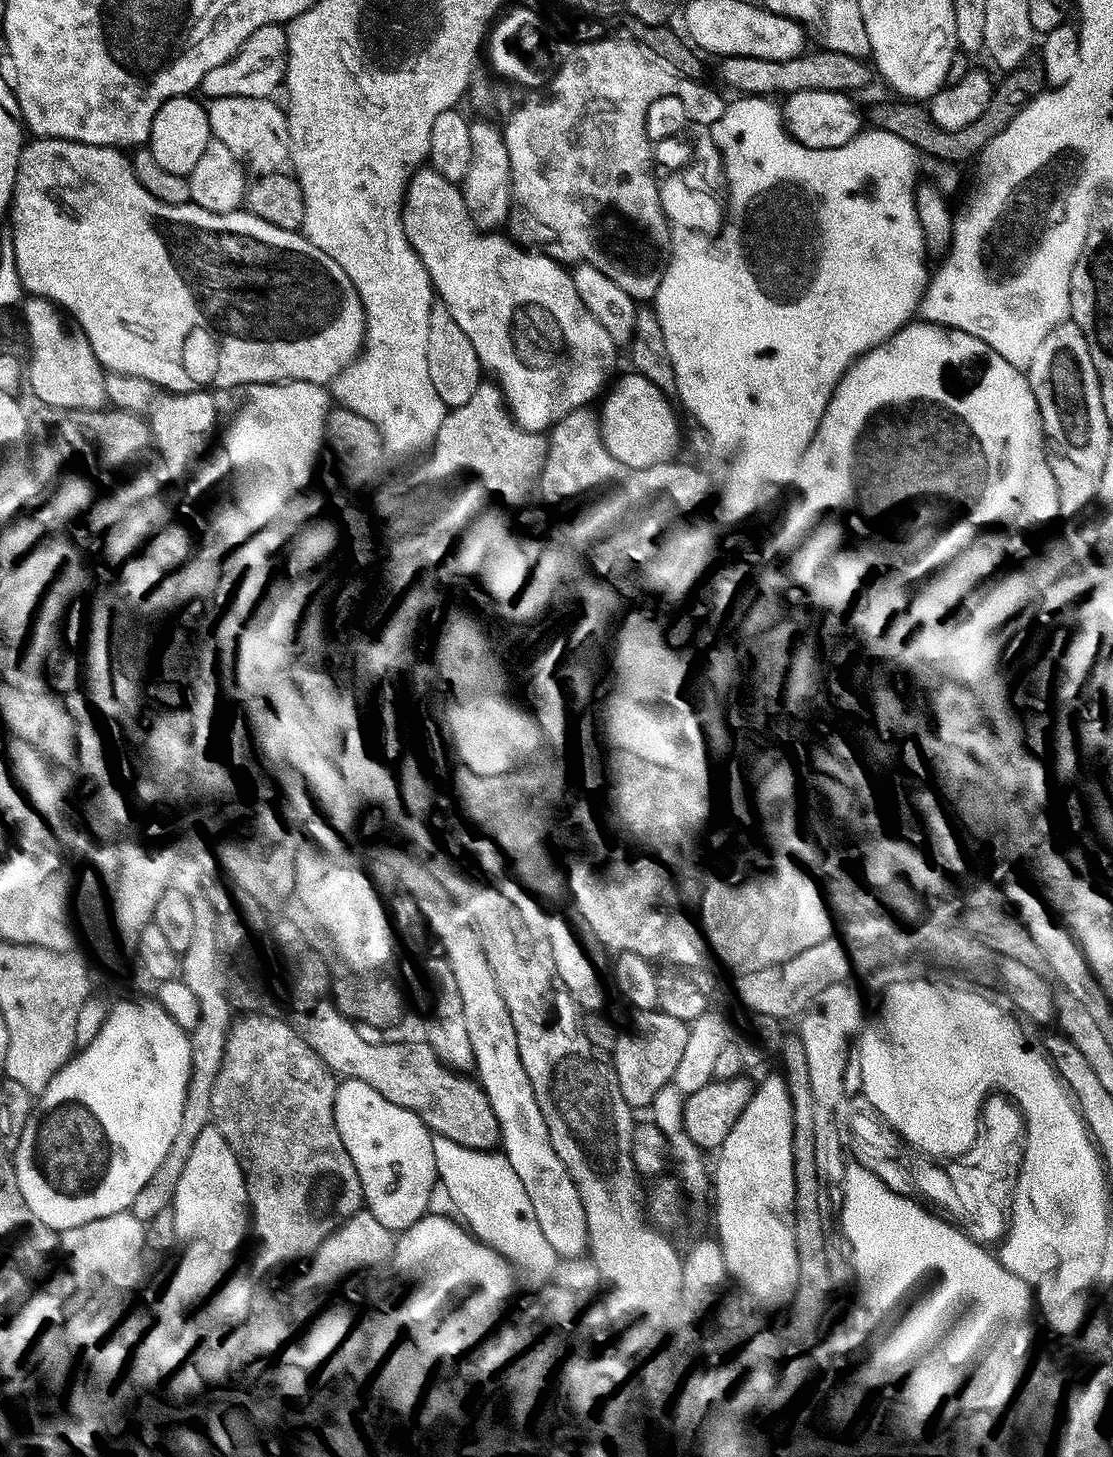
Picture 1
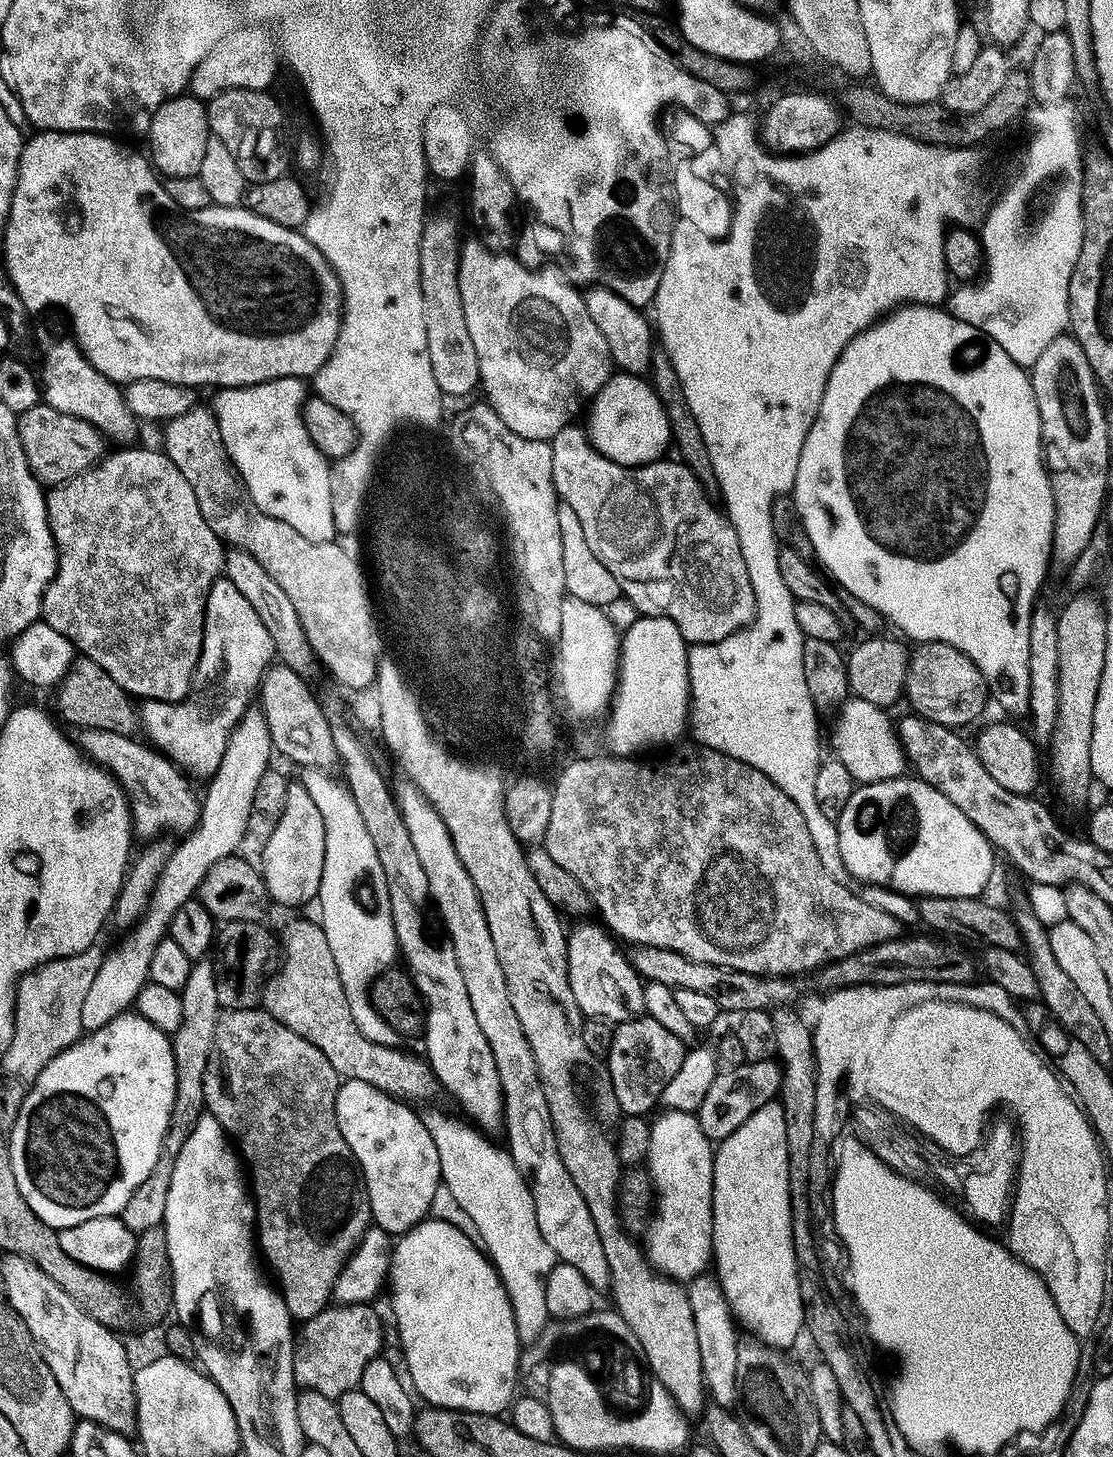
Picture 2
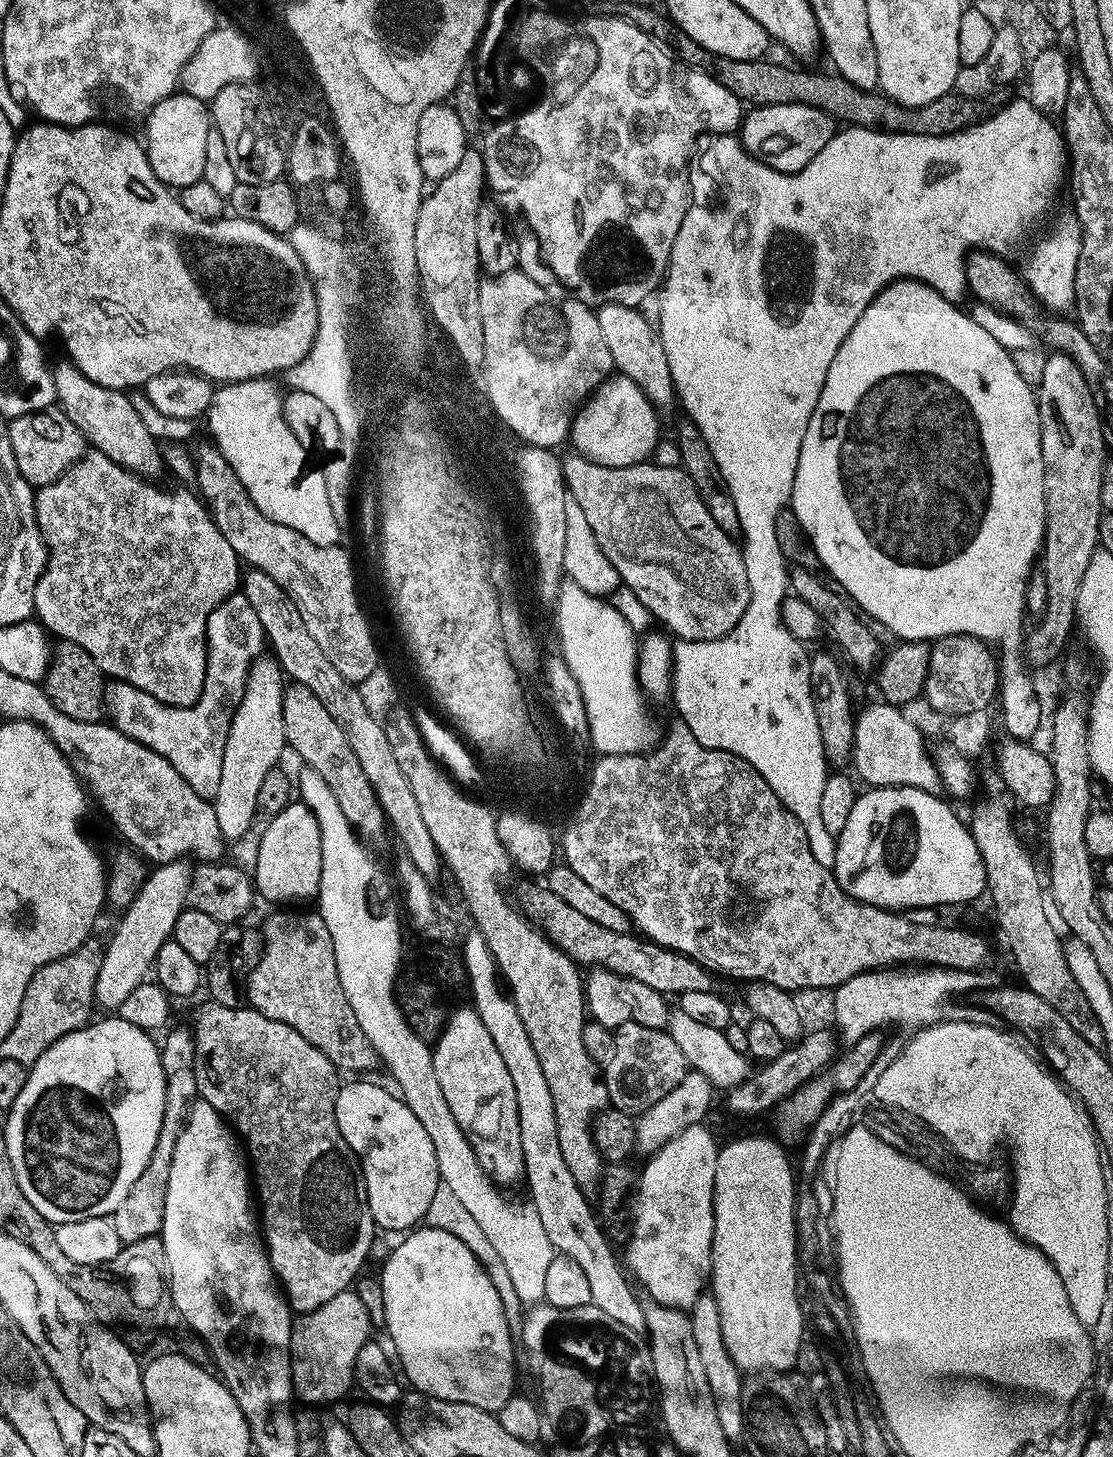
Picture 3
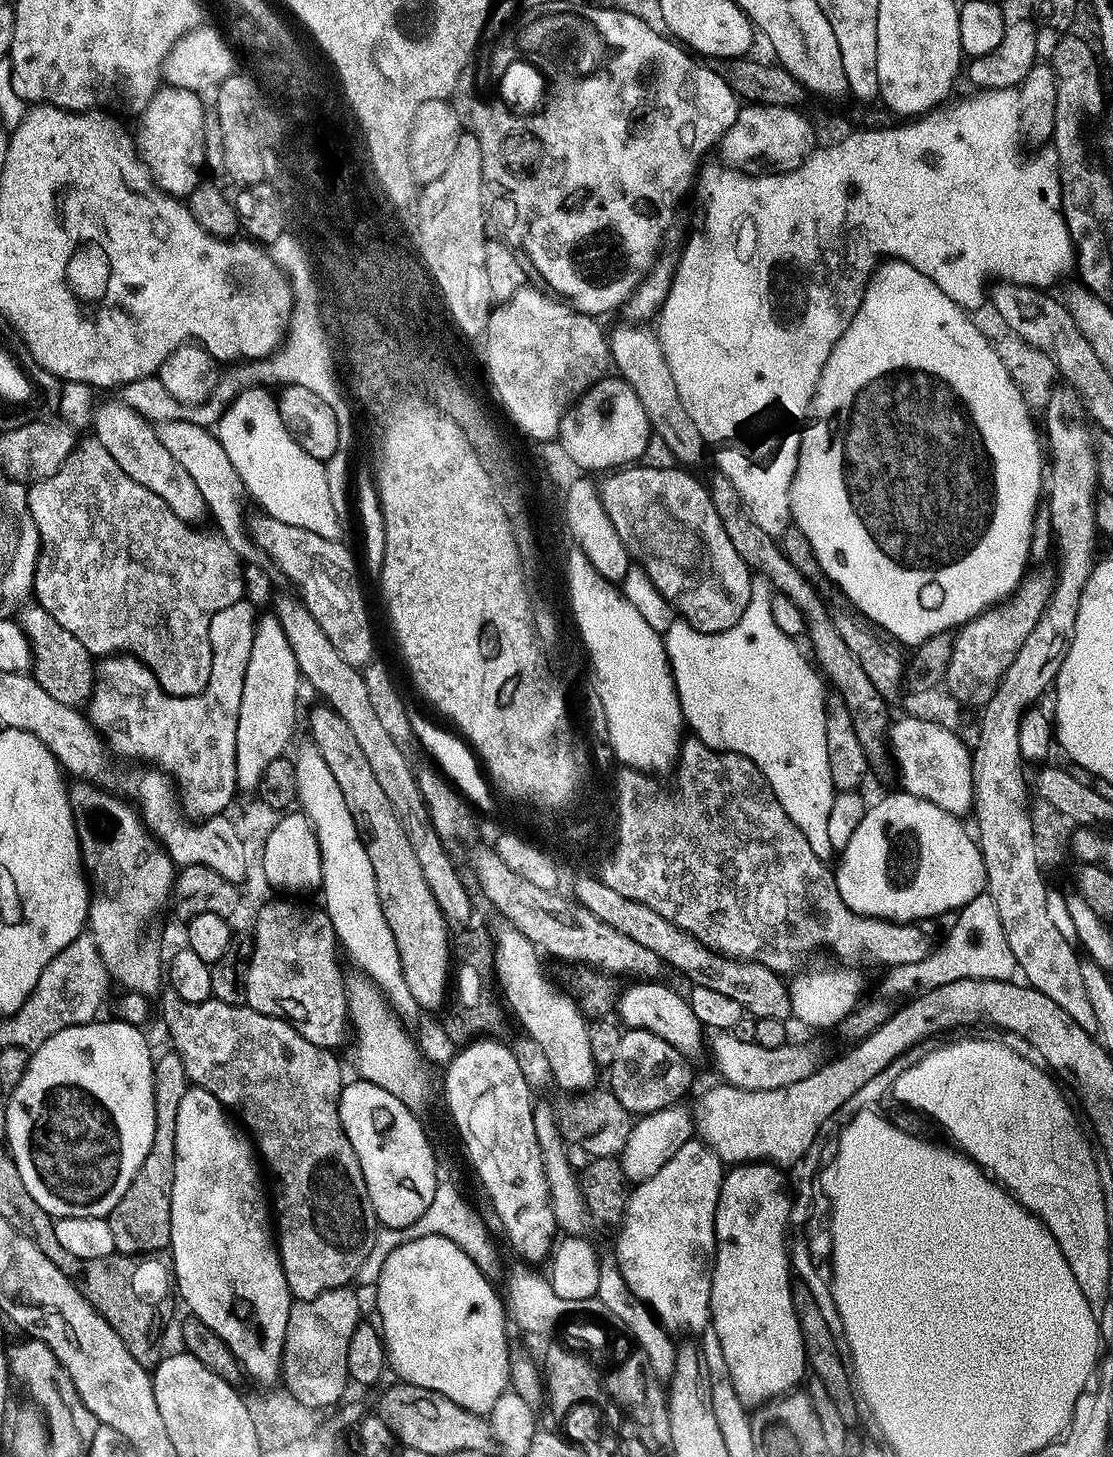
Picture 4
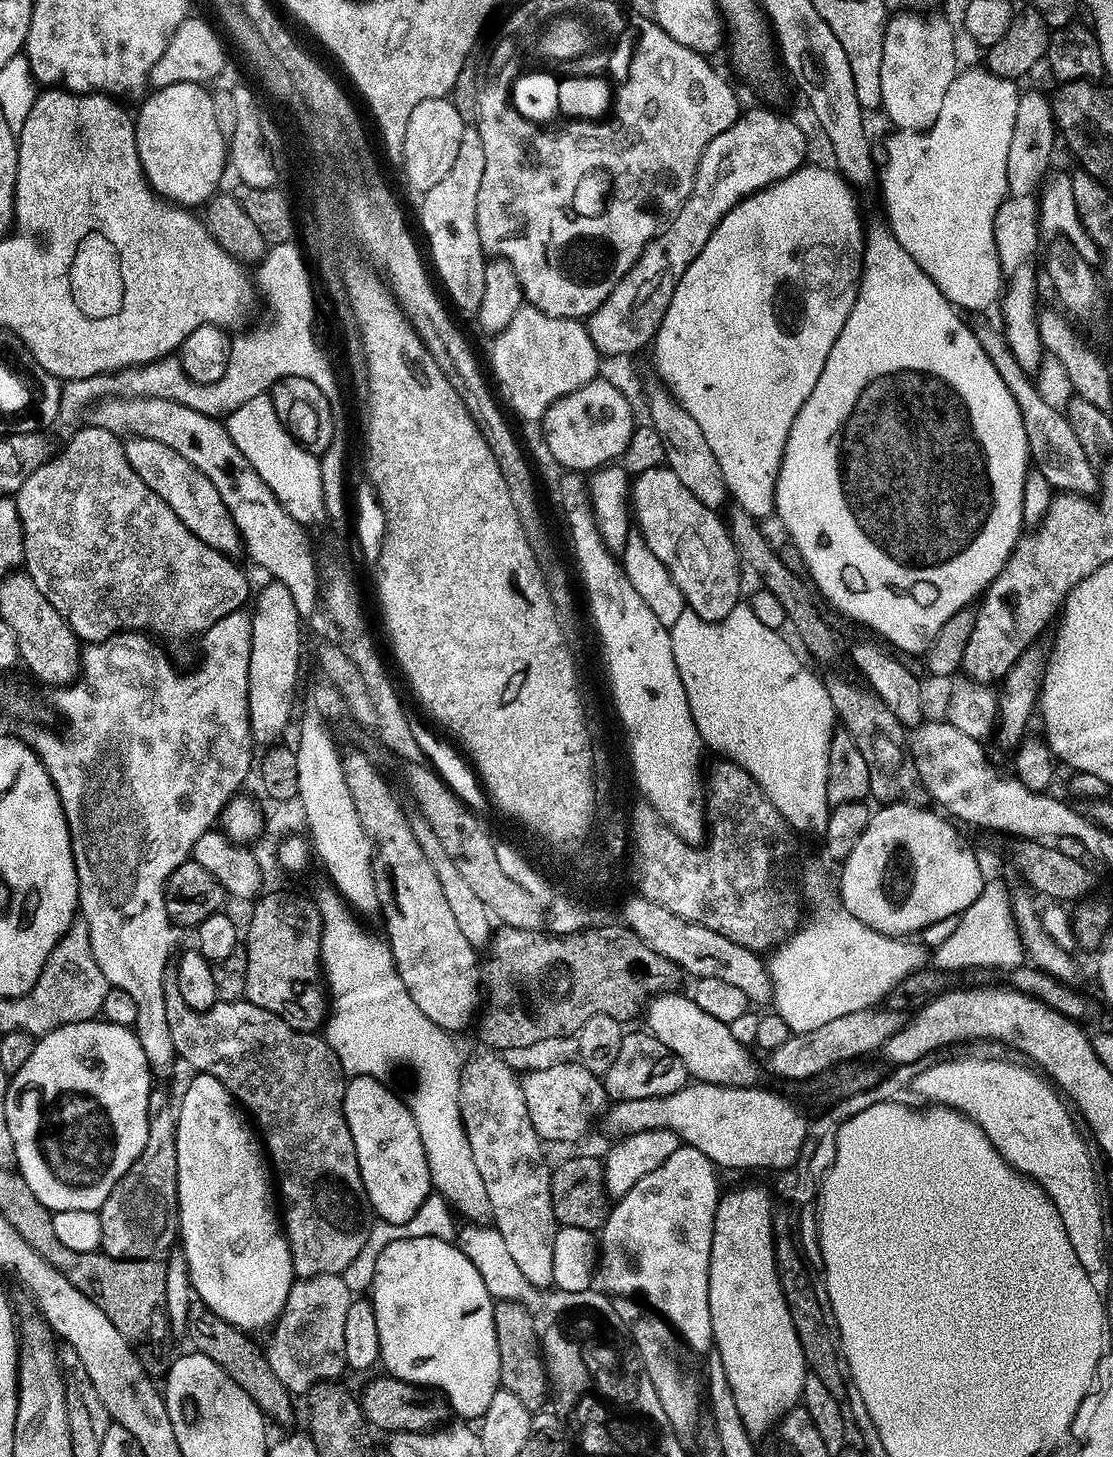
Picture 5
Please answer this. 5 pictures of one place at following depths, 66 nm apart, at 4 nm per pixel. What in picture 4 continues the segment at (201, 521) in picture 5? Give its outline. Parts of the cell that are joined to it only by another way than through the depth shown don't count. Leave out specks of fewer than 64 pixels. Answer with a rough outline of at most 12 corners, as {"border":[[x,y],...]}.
{"border":[[111,398],[90,428],[110,458],[185,524],[206,516],[202,490],[157,429]]}

